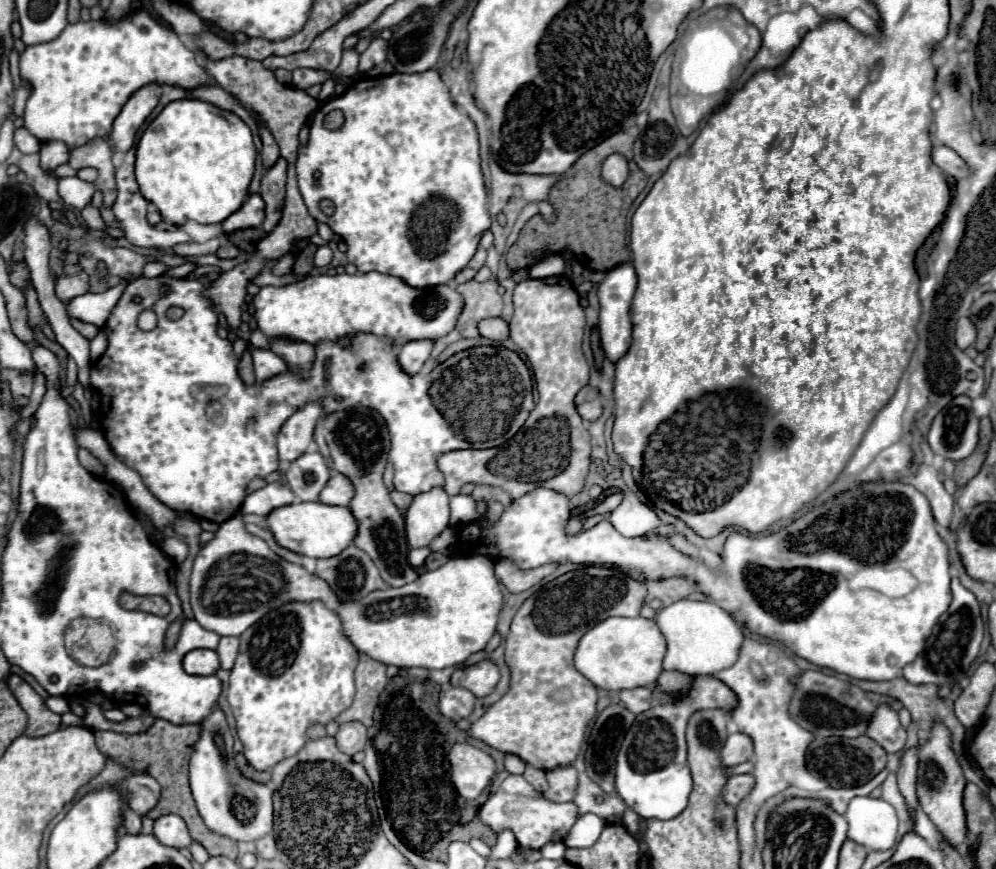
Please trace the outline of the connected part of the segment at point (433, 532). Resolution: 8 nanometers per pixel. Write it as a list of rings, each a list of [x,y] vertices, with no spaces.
[[[444,488],[414,496],[412,506],[406,510],[406,536],[410,548],[426,548],[436,536],[450,528],[448,500]]]

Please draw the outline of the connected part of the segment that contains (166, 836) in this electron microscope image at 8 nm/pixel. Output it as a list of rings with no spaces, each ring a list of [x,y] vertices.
[[[166,814],[166,816],[160,816],[158,820],[154,820],[154,836],[164,846],[172,846],[178,850],[190,848],[190,844],[192,844],[186,822],[174,814]]]

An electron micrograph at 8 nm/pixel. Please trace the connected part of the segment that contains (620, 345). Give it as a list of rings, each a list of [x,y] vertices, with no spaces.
[[[624,262],[624,264],[618,264],[612,270],[608,270],[606,278],[598,284],[598,300],[600,300],[598,330],[600,330],[600,338],[602,338],[602,348],[612,362],[616,362],[620,356],[624,356],[630,346],[630,334],[632,334],[630,302],[636,292],[636,282],[638,282],[638,278],[636,278],[634,266]]]

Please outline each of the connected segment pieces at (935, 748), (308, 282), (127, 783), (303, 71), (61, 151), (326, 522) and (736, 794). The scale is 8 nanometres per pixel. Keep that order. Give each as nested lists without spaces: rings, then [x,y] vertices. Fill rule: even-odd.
[[[936,724],[932,728],[932,738],[920,746],[920,764],[918,764],[918,802],[930,822],[936,826],[938,834],[950,846],[960,846],[966,842],[966,810],[962,806],[966,780],[962,776],[962,768],[956,762],[956,756],[950,748],[950,732],[944,724]]]
[[[380,272],[366,274],[318,274],[308,276],[288,286],[264,286],[254,296],[258,330],[268,338],[288,336],[308,344],[318,340],[338,340],[340,336],[352,336],[356,332],[374,332],[398,340],[440,338],[448,334],[462,312],[462,296],[448,286],[434,286],[428,290],[416,290],[404,284],[400,278]]]
[[[132,774],[124,780],[124,796],[126,796],[126,804],[138,812],[138,814],[146,814],[150,808],[154,808],[154,804],[158,802],[160,796],[160,786],[152,776],[146,774]]]
[[[296,68],[292,72],[292,84],[300,90],[306,90],[318,82],[324,82],[326,78],[330,78],[328,72],[320,72],[320,70],[312,70],[312,68]]]
[[[46,142],[42,144],[39,155],[41,168],[44,172],[50,172],[68,162],[70,150],[66,148],[64,142]]]
[[[298,502],[272,510],[266,516],[266,526],[278,546],[310,558],[330,558],[342,552],[356,534],[356,520],[348,508],[326,506],[320,502]]]
[[[742,774],[742,776],[730,776],[728,782],[724,784],[722,790],[722,802],[736,806],[754,786],[754,778],[752,774]]]

